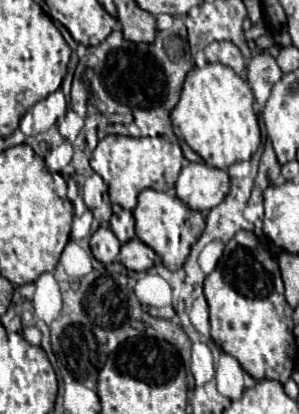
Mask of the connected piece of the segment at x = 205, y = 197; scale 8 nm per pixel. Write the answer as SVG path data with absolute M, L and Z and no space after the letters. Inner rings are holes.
M190 162L177 178L177 196L195 210L211 210L221 204L229 192L229 174L203 162Z

